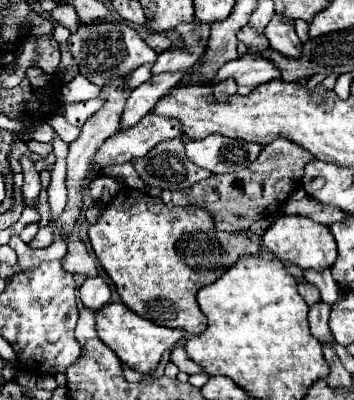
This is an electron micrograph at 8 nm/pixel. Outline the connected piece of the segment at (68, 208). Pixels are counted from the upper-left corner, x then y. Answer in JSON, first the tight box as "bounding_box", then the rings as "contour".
{"bounding_box":[29,77,129,247],"contour":[[[115,77],[115,79],[111,79],[111,81],[101,89],[101,95],[103,95],[103,99],[105,99],[107,105],[103,105],[103,109],[99,109],[93,117],[87,119],[87,123],[81,127],[81,135],[69,145],[67,177],[65,177],[65,185],[67,185],[67,205],[65,205],[63,213],[61,213],[55,221],[51,221],[51,223],[47,223],[45,227],[39,229],[39,233],[35,235],[35,239],[29,243],[31,247],[49,247],[49,245],[53,243],[53,239],[55,239],[57,233],[59,233],[61,237],[71,235],[71,231],[73,231],[73,227],[75,227],[75,223],[77,223],[77,217],[79,217],[79,213],[81,213],[81,209],[83,209],[83,193],[85,193],[85,189],[87,189],[87,183],[91,181],[91,173],[93,173],[91,161],[93,161],[93,155],[99,151],[99,147],[103,145],[103,141],[105,141],[107,137],[111,137],[113,133],[119,131],[119,117],[121,117],[121,113],[123,113],[125,101],[127,101],[127,97],[129,97],[127,93],[121,93],[123,81],[125,81],[125,79]]]}

